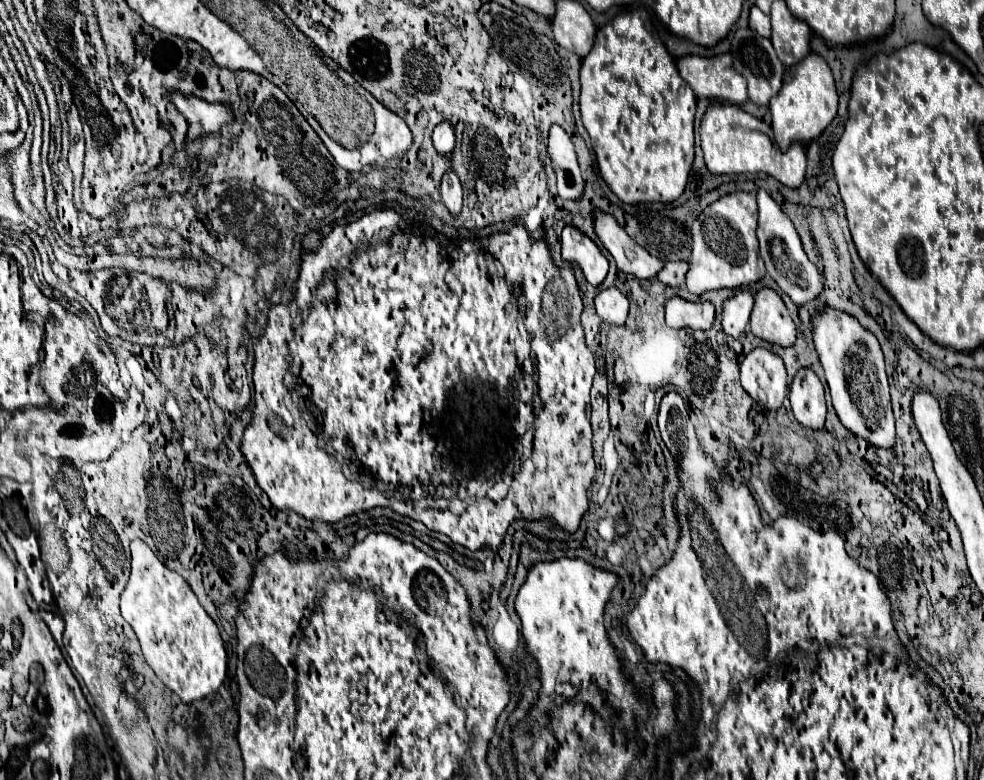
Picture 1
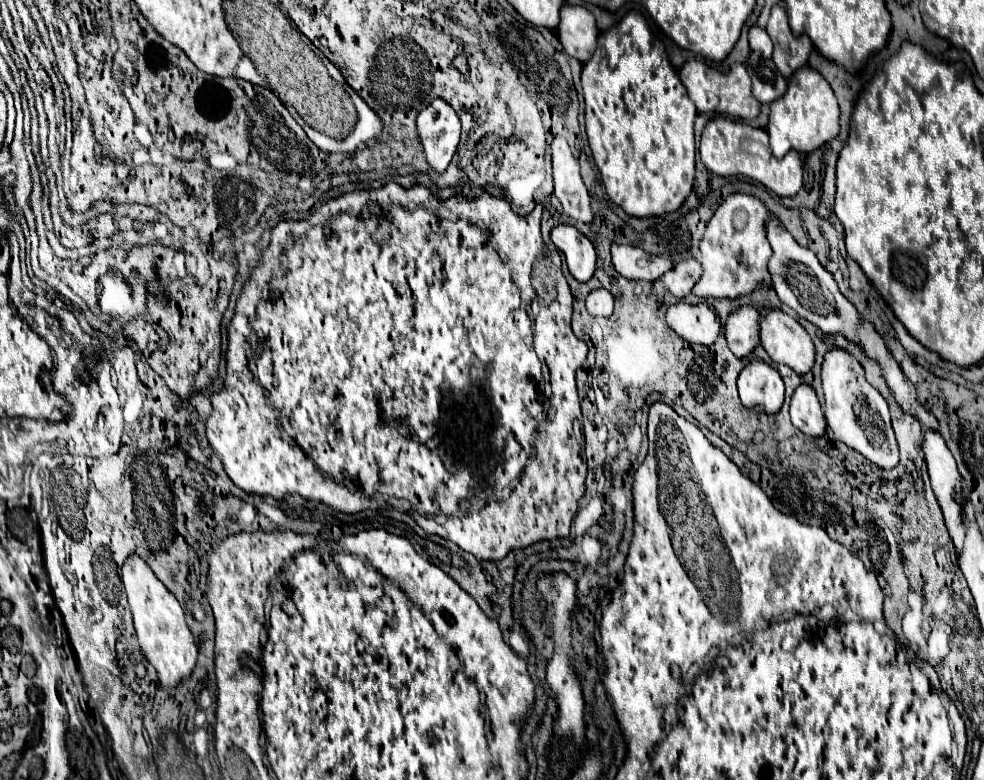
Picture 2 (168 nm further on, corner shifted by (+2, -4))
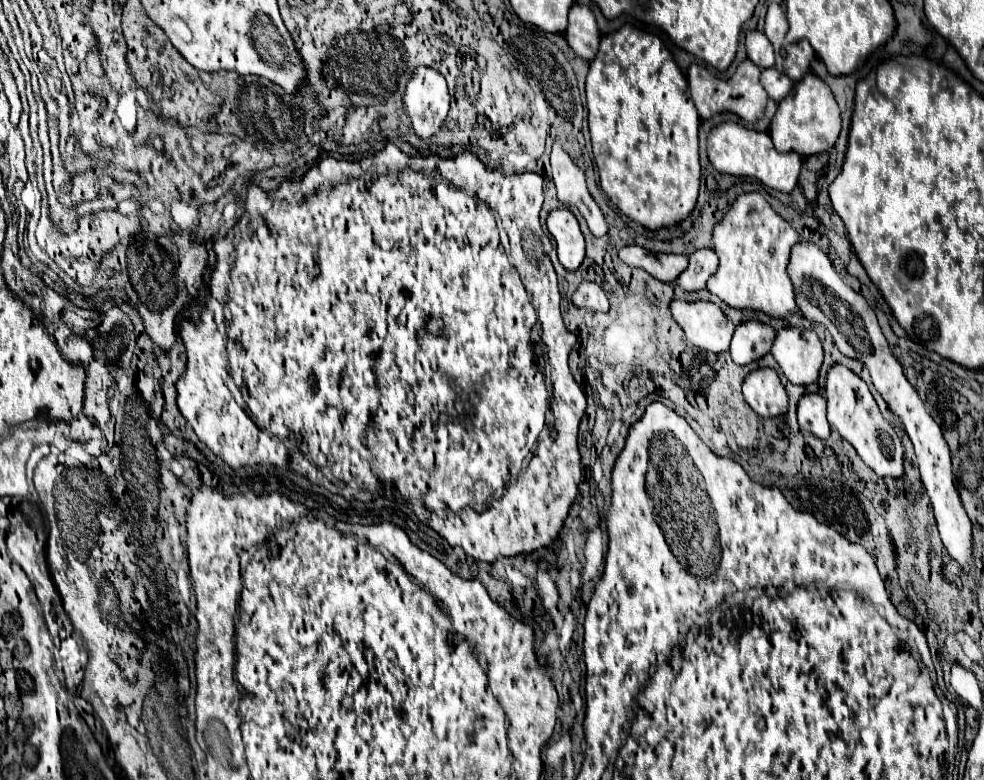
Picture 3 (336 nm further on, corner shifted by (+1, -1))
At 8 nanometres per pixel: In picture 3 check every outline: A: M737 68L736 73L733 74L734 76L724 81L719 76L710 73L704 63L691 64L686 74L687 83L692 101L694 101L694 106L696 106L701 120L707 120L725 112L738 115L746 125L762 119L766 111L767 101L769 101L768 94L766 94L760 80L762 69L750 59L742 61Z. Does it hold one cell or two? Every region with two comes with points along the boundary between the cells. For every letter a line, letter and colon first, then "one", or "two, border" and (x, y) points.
A: one

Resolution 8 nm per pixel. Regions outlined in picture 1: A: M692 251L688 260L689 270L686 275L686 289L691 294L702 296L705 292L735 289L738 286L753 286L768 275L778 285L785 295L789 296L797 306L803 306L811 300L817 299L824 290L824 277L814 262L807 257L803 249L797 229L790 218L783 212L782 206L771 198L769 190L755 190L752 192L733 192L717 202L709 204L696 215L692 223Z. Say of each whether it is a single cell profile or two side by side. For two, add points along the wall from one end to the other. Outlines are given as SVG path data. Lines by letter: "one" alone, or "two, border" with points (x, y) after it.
A: two, border (755, 191), (757, 206), (755, 234), (766, 274)

